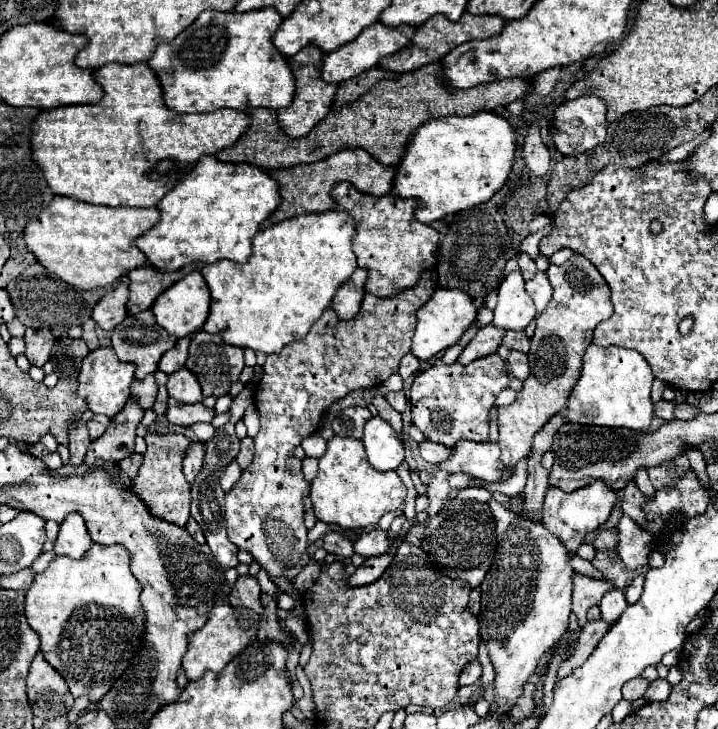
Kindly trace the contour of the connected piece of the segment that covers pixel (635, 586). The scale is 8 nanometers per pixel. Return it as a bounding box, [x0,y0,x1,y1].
[625,575,643,603]

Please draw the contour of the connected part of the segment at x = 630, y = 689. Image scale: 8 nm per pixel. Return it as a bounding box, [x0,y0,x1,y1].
[623,677,649,701]

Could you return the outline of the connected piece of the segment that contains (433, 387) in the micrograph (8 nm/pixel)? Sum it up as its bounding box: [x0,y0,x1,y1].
[411,355,509,447]

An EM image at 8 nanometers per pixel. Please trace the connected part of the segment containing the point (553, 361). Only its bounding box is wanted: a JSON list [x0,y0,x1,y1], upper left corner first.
[497,255,613,467]

